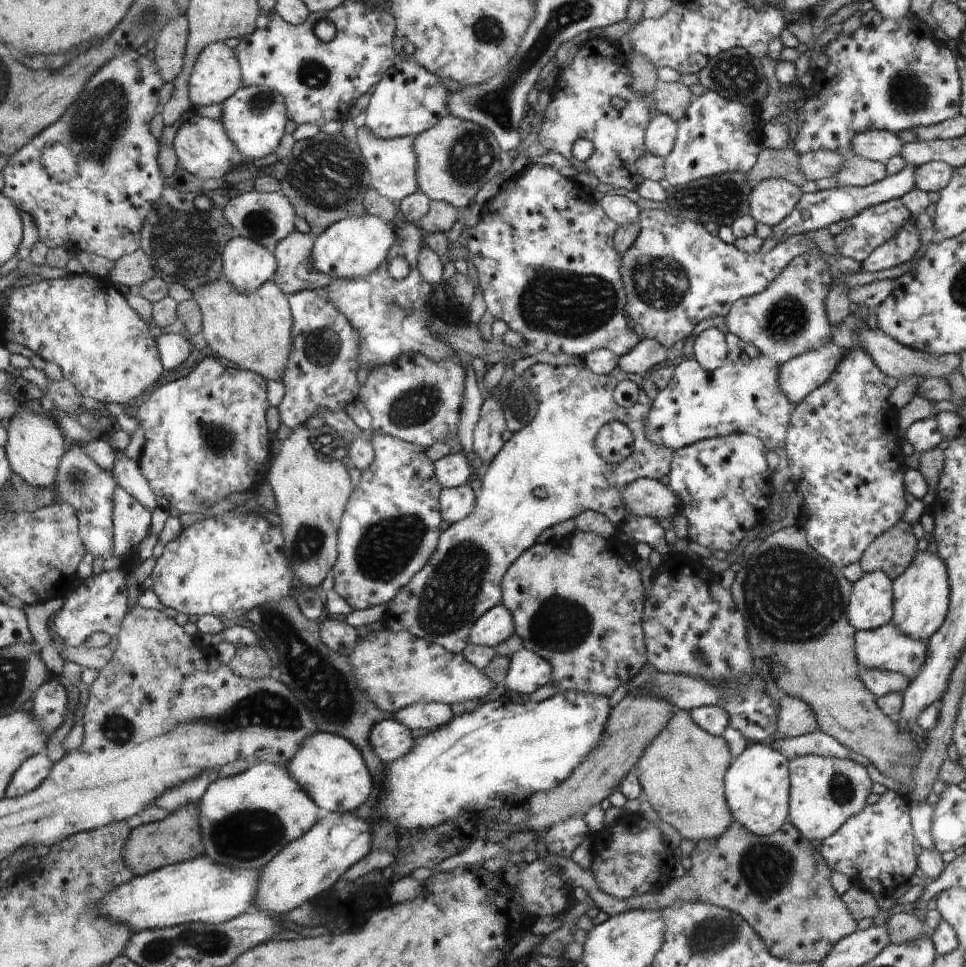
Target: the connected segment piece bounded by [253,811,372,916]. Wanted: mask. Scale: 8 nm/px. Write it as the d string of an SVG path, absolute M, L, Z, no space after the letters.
M350 811L330 813L317 822L308 833L288 845L260 869L253 910L286 914L298 906L312 902L336 885L342 874L372 850L369 824Z

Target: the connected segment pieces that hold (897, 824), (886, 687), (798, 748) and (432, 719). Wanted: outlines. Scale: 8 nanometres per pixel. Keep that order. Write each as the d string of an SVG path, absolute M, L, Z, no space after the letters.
M888 789L874 804L865 806L860 813L850 817L832 837L821 841L827 865L846 874L852 886L866 889L881 896L916 873L918 849L911 827L910 800Z
M860 663L858 664L861 681L877 697L884 697L890 693L903 696L912 682L906 675L890 671L867 669L866 667L862 667Z
M815 730L799 737L776 736L777 739L769 744L774 750L781 751L786 758L792 760L797 756L806 756L809 754L820 755L823 757L834 757L837 759L855 759L852 753L843 744L840 744L835 738L820 730Z
M432 701L405 706L394 717L410 730L434 730L448 724L453 716L449 704Z

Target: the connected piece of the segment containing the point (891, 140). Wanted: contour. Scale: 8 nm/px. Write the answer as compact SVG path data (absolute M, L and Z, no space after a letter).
M867 130L853 134L851 153L886 164L890 158L899 154L902 145L896 133Z

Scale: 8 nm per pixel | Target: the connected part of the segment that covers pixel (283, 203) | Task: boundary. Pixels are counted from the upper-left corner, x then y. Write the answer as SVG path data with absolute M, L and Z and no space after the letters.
M252 188L230 200L229 204L225 206L224 213L235 228L237 235L254 239L271 251L276 248L278 242L288 237L295 229L296 211L289 199L281 192L262 193Z

